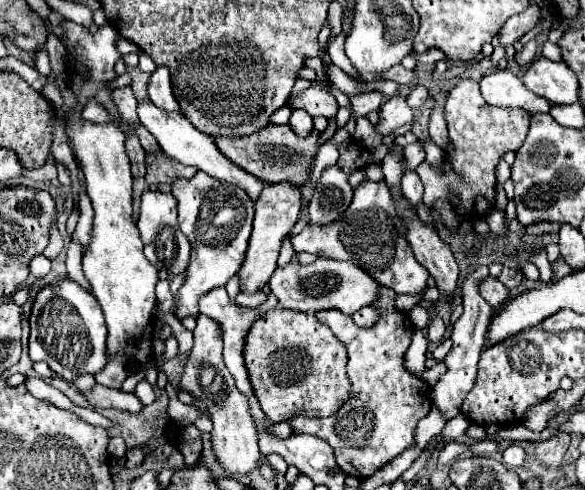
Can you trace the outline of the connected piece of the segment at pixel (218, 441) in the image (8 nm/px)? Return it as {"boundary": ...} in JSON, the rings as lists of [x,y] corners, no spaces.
{"boundary":[[[197,316],[197,326],[193,330],[193,348],[187,356],[185,372],[181,376],[181,390],[195,398],[201,398],[209,408],[213,418],[213,430],[211,430],[213,452],[219,464],[231,474],[245,474],[257,468],[261,452],[257,446],[257,432],[253,430],[253,418],[249,418],[249,406],[245,402],[245,396],[241,396],[235,390],[233,376],[225,368],[221,352],[223,352],[223,340],[219,324],[207,316]]]}

